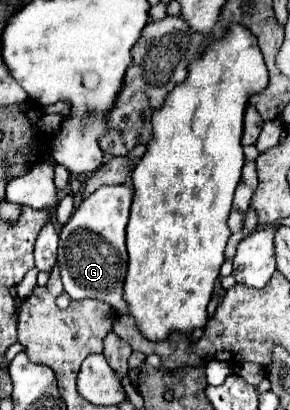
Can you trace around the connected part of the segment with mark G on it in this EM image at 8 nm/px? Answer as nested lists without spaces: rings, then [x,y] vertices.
[[[102,186],[90,194],[60,230],[58,264],[64,290],[72,300],[104,300],[118,316],[128,314],[124,304],[124,276],[128,268],[126,224],[132,202],[132,186]]]

